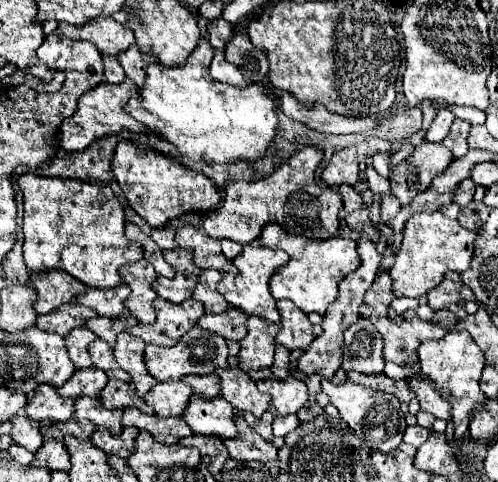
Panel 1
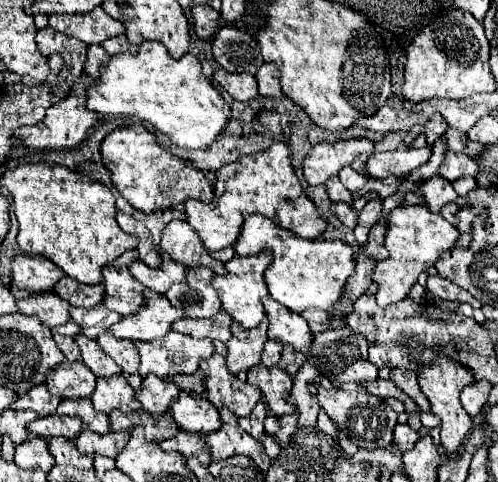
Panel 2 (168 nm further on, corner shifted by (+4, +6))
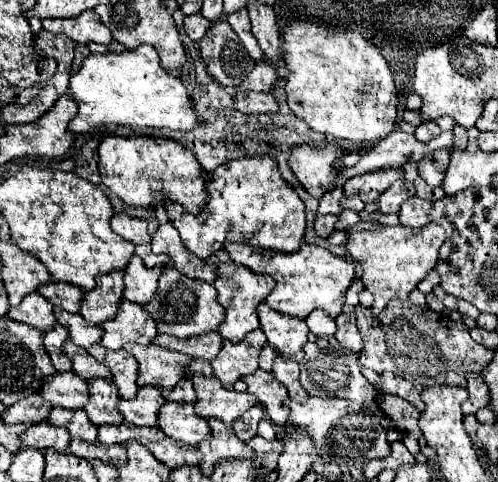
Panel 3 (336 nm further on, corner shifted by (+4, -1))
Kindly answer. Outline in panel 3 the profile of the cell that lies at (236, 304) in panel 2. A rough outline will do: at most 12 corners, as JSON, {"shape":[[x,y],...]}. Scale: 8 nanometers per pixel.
{"shape":[[228,262],[214,282],[226,320],[218,334],[240,342],[260,328],[256,306],[272,276]]}

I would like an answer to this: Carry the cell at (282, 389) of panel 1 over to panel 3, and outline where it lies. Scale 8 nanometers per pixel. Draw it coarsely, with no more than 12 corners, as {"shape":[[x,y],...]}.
{"shape":[[272,372],[242,378],[276,426],[288,420],[288,390]]}

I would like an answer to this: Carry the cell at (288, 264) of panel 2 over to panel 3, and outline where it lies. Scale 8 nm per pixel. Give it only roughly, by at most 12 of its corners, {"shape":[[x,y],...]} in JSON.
{"shape":[[226,242],[232,262],[272,276],[266,304],[294,318],[342,312],[354,262],[302,244],[292,254]]}

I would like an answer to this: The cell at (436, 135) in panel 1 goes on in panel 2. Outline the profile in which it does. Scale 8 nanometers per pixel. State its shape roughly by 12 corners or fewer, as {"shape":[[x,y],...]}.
{"shape":[[434,113],[424,125],[428,145],[432,145],[448,123],[440,113]]}

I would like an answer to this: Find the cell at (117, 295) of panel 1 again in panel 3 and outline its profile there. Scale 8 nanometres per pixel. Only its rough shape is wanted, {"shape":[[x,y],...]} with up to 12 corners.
{"shape":[[48,282],[38,292],[76,314],[84,292],[68,282]]}

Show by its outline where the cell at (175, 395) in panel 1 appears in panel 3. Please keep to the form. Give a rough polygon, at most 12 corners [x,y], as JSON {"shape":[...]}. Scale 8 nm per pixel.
{"shape":[[138,388],[132,400],[120,400],[116,410],[134,426],[154,428],[160,390]]}

